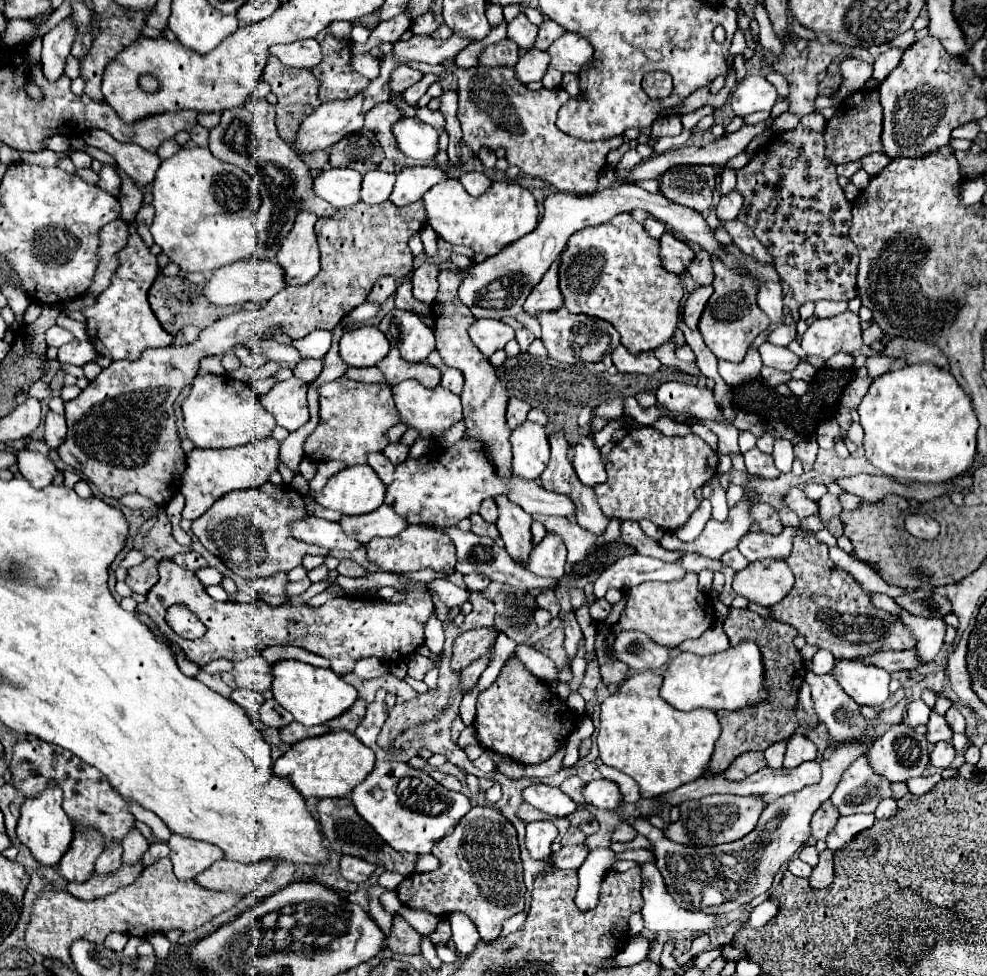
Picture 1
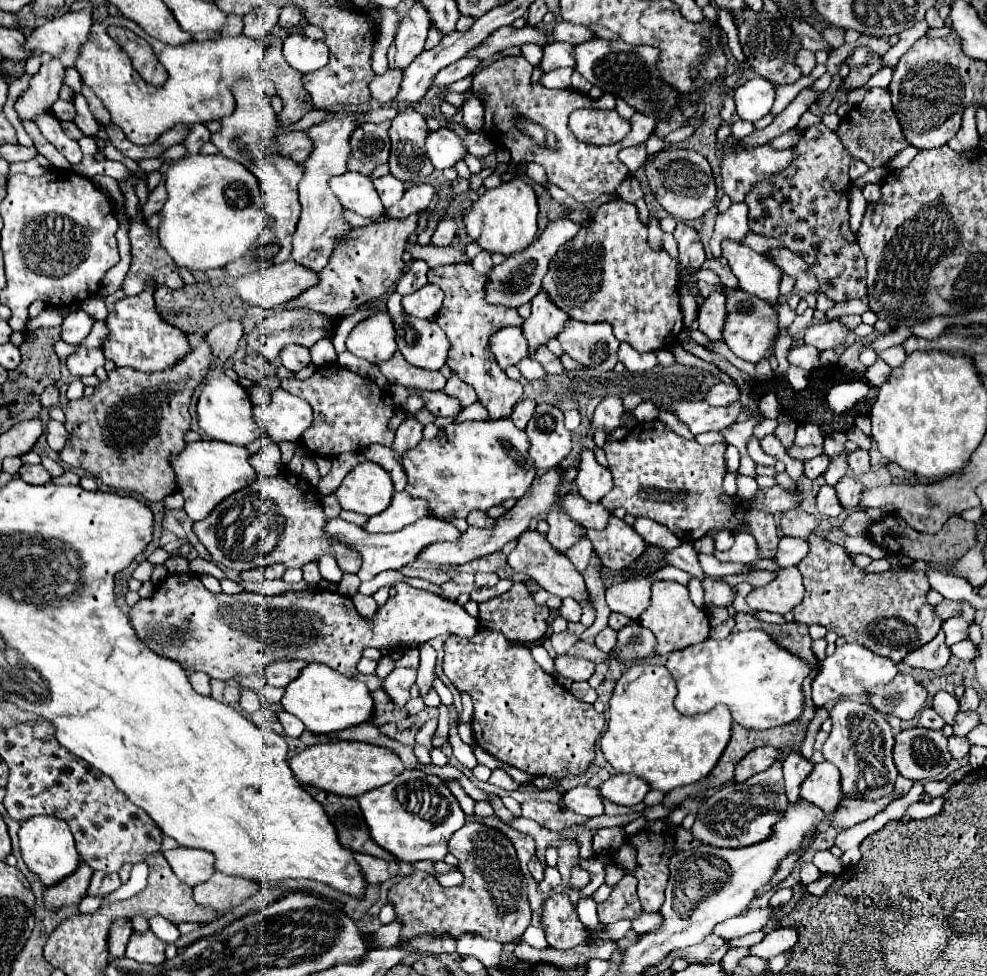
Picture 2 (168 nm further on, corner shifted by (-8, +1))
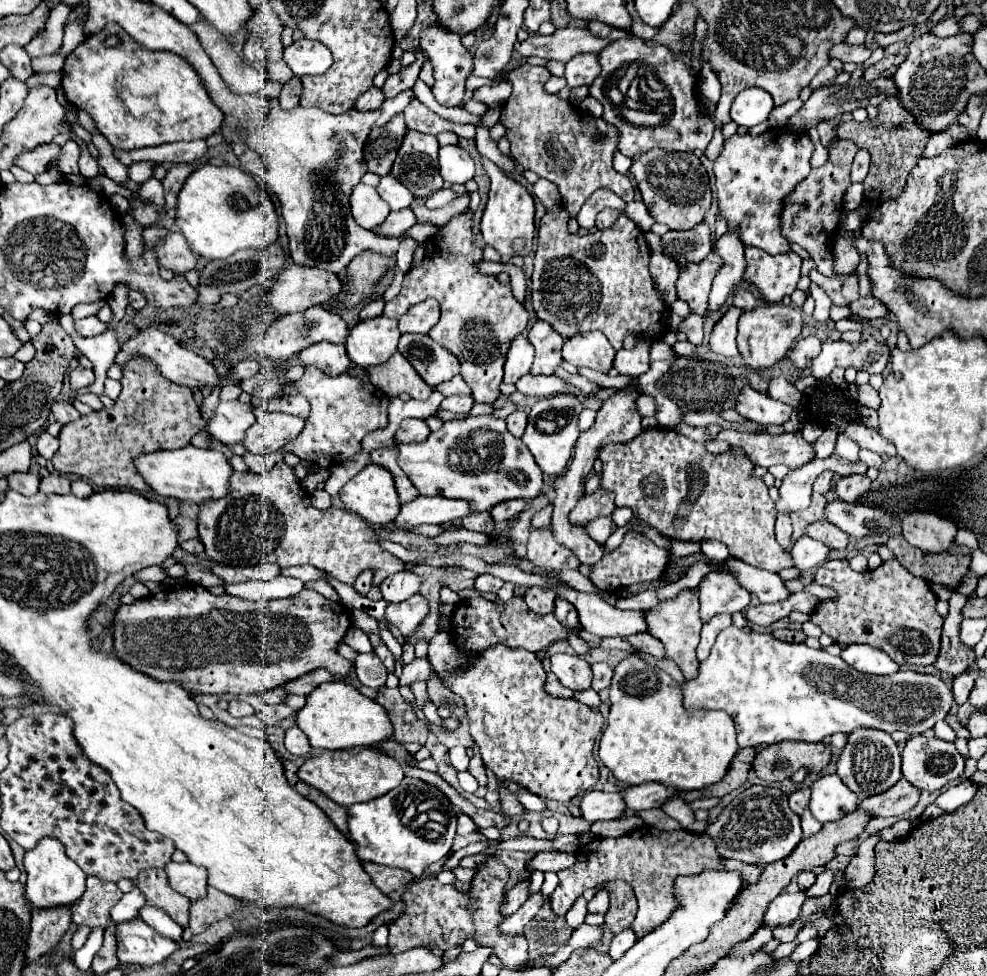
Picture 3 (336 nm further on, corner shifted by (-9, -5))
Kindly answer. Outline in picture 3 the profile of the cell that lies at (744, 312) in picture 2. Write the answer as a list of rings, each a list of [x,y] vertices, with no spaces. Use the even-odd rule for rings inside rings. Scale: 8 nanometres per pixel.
[[[768,304],[768,306],[760,306],[752,312],[744,312],[740,316],[740,322],[738,322],[738,350],[740,350],[740,356],[754,370],[770,368],[786,356],[792,342],[800,336],[800,332],[802,332],[802,310],[796,308],[796,306]]]

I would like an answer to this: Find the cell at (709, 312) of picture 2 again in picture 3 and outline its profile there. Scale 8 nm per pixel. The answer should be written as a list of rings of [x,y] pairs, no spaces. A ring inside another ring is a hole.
[[[730,308],[722,318],[720,322],[716,324],[712,336],[710,336],[710,346],[716,354],[722,354],[722,356],[738,356],[738,348],[736,348],[736,324],[738,324],[738,318],[740,318],[742,310],[740,308]]]

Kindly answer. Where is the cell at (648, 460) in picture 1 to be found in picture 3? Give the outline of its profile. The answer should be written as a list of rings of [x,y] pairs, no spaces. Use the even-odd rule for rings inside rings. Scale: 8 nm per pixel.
[[[652,428],[640,432],[634,440],[626,444],[608,444],[600,450],[602,460],[602,478],[600,488],[612,492],[616,506],[632,508],[634,516],[658,530],[666,538],[674,540],[718,540],[728,546],[732,558],[742,560],[750,566],[780,572],[782,568],[792,568],[792,556],[780,548],[774,538],[774,522],[776,522],[776,504],[768,496],[768,486],[752,476],[754,464],[740,450],[730,450],[722,454],[708,452],[700,442],[694,442],[670,428]]]

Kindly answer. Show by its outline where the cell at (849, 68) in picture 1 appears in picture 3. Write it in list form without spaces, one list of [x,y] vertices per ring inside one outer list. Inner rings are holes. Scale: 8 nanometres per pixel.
[[[948,16],[946,20],[938,22],[938,24],[932,28],[932,32],[934,32],[936,36],[940,36],[940,38],[946,38],[946,36],[956,34],[956,32],[958,32],[958,26],[960,26],[960,18],[956,18],[956,16]]]

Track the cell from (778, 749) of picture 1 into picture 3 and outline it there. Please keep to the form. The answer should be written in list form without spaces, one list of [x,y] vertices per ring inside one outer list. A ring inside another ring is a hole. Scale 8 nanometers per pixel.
[[[764,786],[746,788],[744,794],[736,796],[736,800],[724,808],[724,812],[714,824],[708,826],[706,832],[716,840],[716,848],[724,858],[736,858],[758,866],[784,860],[804,838],[800,818],[790,810],[786,794],[780,788]]]

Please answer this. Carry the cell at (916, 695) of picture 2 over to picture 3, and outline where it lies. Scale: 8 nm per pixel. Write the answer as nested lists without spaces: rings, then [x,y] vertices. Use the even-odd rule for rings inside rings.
[[[736,626],[722,630],[710,650],[710,656],[700,662],[700,674],[692,682],[684,682],[684,704],[706,706],[724,710],[736,726],[740,748],[758,748],[782,740],[822,742],[836,732],[850,734],[858,728],[876,728],[882,732],[902,730],[908,736],[924,734],[938,720],[944,720],[954,706],[952,690],[936,674],[918,674],[914,670],[900,670],[890,676],[872,676],[856,672],[840,656],[832,656],[826,650],[808,648],[804,642],[782,642],[772,634],[742,632]]]

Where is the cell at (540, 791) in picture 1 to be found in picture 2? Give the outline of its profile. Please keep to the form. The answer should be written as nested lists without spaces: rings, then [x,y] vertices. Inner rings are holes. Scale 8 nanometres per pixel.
[[[589,786],[571,788],[561,796],[561,802],[567,810],[587,816],[587,818],[603,814],[603,802],[597,788],[589,788]]]

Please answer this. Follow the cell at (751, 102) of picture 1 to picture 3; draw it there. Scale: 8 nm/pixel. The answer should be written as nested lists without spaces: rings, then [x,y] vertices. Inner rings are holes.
[[[748,88],[740,92],[730,108],[730,116],[738,126],[756,126],[768,118],[774,108],[772,98],[762,88]]]

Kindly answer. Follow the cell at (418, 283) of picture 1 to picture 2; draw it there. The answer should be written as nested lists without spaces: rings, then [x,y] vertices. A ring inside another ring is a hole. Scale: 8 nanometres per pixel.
[[[427,282],[417,292],[403,296],[403,300],[401,300],[403,310],[411,316],[417,316],[417,318],[435,316],[441,308],[441,302],[443,302],[443,290],[437,284],[431,284],[431,282]]]

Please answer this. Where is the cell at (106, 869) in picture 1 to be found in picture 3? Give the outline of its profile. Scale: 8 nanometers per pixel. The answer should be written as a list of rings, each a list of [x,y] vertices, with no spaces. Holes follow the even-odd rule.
[[[86,878],[86,892],[82,898],[70,908],[72,922],[76,926],[104,928],[110,926],[110,908],[122,898],[122,892],[112,882],[102,882],[96,878]]]

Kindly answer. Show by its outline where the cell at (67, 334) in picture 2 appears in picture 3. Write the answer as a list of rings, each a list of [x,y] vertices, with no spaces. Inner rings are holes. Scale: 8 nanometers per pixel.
[[[86,316],[86,318],[82,318],[82,320],[76,320],[76,330],[78,330],[82,336],[98,336],[98,334],[102,334],[106,328],[108,328],[108,324],[100,322],[96,316]]]

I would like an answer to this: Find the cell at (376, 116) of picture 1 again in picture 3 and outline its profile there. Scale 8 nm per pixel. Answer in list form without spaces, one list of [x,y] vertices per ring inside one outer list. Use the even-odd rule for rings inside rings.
[[[408,130],[392,166],[392,176],[418,198],[428,198],[438,192],[444,182],[440,176],[436,136]]]

